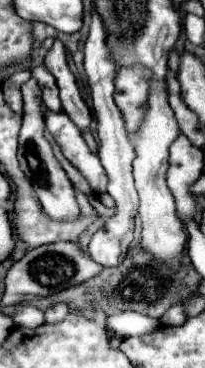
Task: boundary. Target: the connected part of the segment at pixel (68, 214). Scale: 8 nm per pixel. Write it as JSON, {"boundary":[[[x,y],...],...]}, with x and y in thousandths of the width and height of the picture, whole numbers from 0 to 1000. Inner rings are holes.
{"boundary":[[[141,215],[132,226],[102,231],[102,253],[112,253],[112,345],[93,361],[93,454],[112,459],[112,470],[132,476],[132,486],[161,497],[161,514],[220,568],[220,579],[259,595],[259,601],[376,601],[395,584],[366,519],[346,492],[327,486],[317,465],[298,459],[288,438],[259,421],[249,394],[229,389],[229,378],[210,372],[210,318],[200,318],[200,291],[190,291],[190,231],[171,215]]]}

